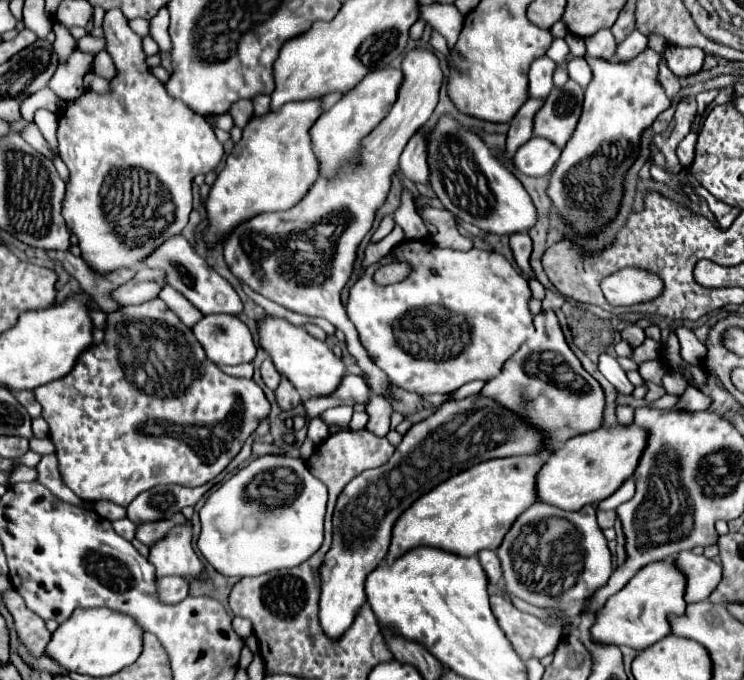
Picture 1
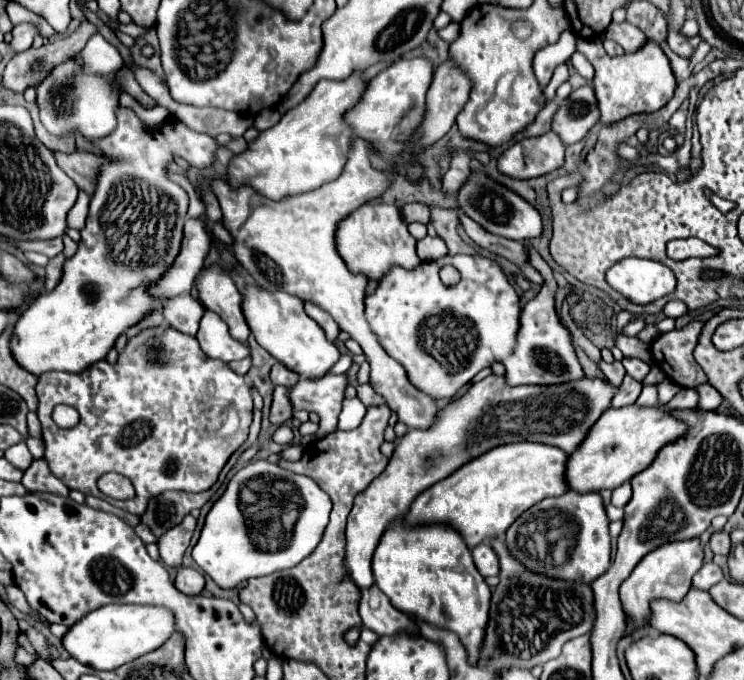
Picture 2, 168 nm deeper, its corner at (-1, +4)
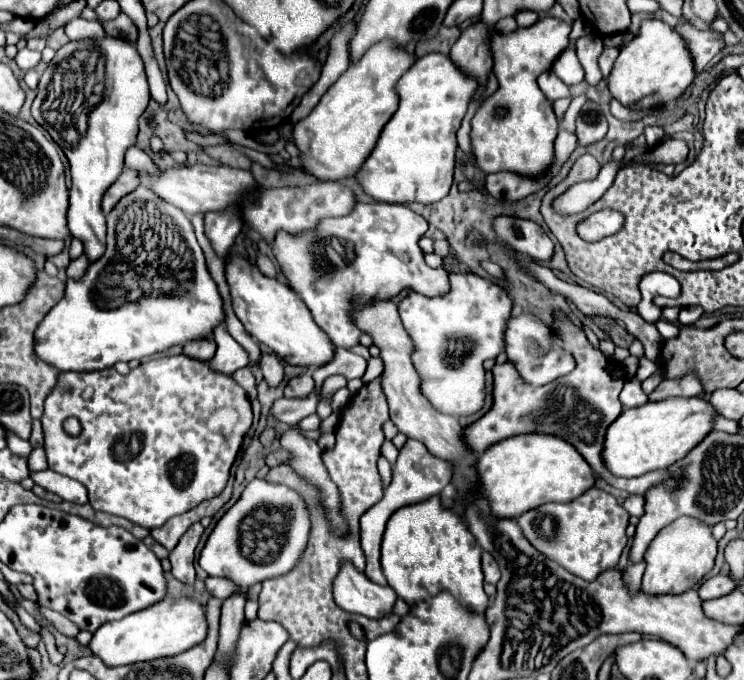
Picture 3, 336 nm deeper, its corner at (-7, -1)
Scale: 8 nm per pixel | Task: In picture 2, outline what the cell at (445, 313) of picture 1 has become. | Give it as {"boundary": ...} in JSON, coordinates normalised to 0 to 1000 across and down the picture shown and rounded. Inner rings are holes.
{"boundary":[[[599,375],[586,384],[567,384],[556,396],[540,396],[530,390],[508,413],[505,428],[500,434],[492,434],[489,460],[516,516],[546,543],[551,563],[573,581],[591,587],[610,581],[642,546],[648,546],[651,540],[661,540],[691,516],[702,449],[699,434],[685,416],[685,407],[664,381],[645,375]],[[594,390],[610,390],[618,399],[621,410],[616,419],[599,422],[591,413],[589,399]]]}

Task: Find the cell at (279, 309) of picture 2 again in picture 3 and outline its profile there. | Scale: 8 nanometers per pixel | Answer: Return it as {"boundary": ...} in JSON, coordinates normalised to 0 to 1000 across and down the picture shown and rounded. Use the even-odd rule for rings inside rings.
{"boundary":[[[306,374],[306,385],[301,391],[304,415],[309,424],[312,453],[320,471],[328,476],[331,488],[358,506],[366,518],[371,518],[382,532],[398,538],[433,538],[446,529],[449,512],[441,494],[427,482],[411,447],[401,438],[395,426],[390,426],[382,415],[366,412],[355,406],[344,388],[323,374]]]}

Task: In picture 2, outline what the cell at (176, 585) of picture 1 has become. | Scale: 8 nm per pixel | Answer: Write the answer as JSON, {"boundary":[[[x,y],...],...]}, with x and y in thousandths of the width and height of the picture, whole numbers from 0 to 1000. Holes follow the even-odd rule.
{"boundary":[[[242,834],[237,854],[234,854],[234,863],[247,875],[266,875],[274,866],[274,849],[263,837]]]}

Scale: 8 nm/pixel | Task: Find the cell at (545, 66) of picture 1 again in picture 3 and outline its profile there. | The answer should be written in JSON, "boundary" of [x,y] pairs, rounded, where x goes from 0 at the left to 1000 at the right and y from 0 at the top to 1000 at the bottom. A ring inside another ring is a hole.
{"boundary":[[[731,106],[723,115],[723,126],[731,135],[731,141],[737,147],[750,147],[750,144],[766,144],[763,126],[745,109],[745,106]]]}

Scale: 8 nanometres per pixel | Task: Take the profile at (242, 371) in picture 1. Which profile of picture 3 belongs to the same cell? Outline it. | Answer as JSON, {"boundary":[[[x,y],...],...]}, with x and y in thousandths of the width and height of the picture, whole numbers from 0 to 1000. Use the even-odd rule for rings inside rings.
{"boundary":[[[323,541],[323,544],[317,544],[317,547],[312,550],[312,556],[315,556],[317,565],[323,565],[323,568],[331,574],[333,582],[344,582],[344,562],[341,562],[341,553],[339,553],[336,541]]]}

